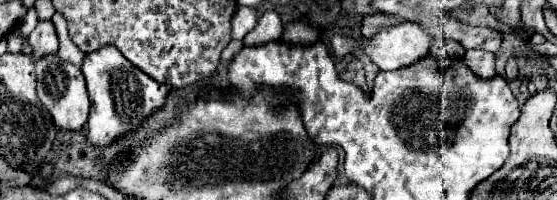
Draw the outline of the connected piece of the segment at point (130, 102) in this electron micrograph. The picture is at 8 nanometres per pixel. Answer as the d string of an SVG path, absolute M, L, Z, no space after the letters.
M105 46L99 48L97 52L87 54L81 70L91 100L91 114L85 136L87 142L95 148L107 148L125 134L135 132L147 116L165 106L167 96L171 92L171 86L159 84L147 74L143 74L137 66L133 66L127 58L123 58L115 46Z

